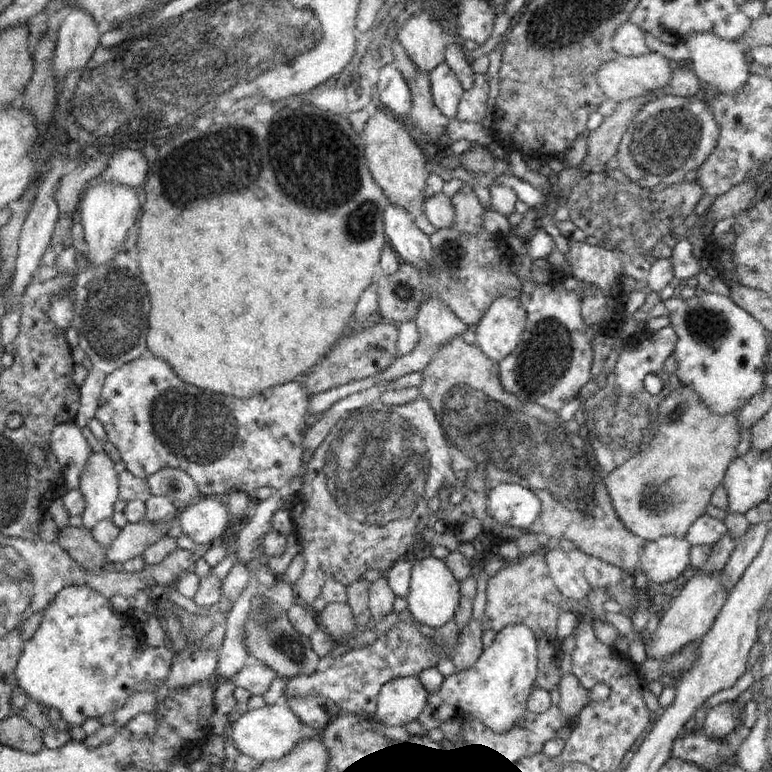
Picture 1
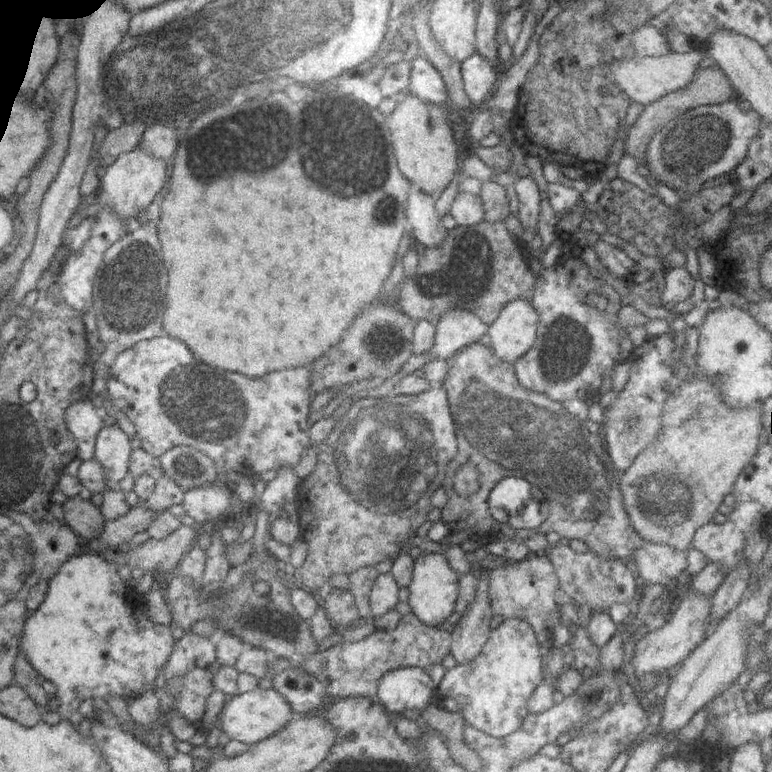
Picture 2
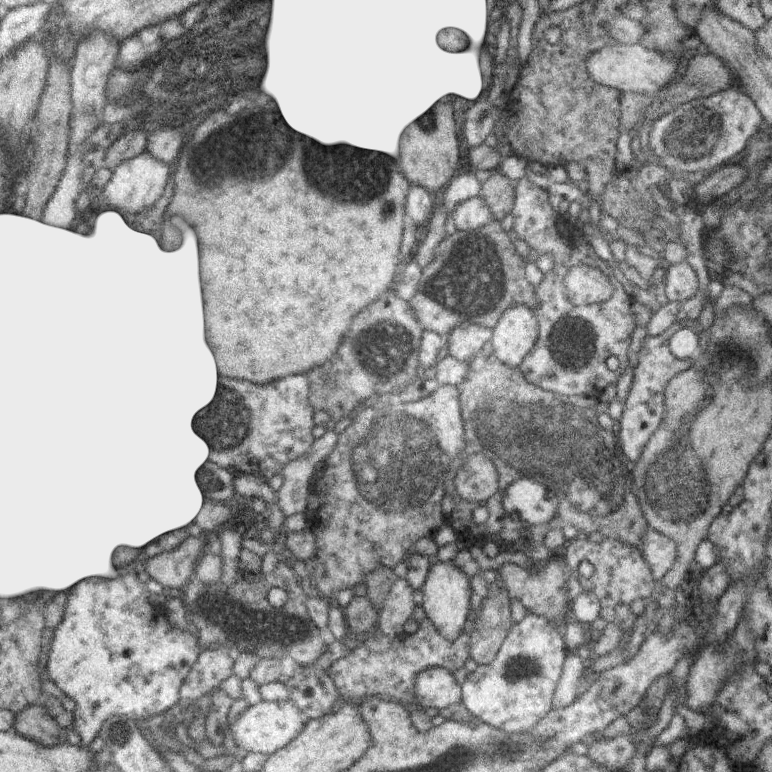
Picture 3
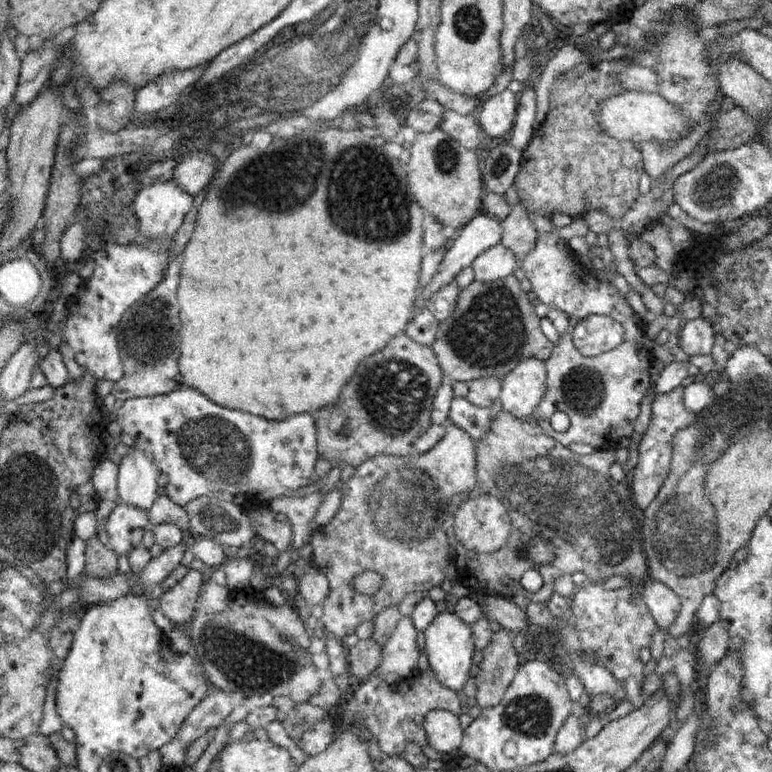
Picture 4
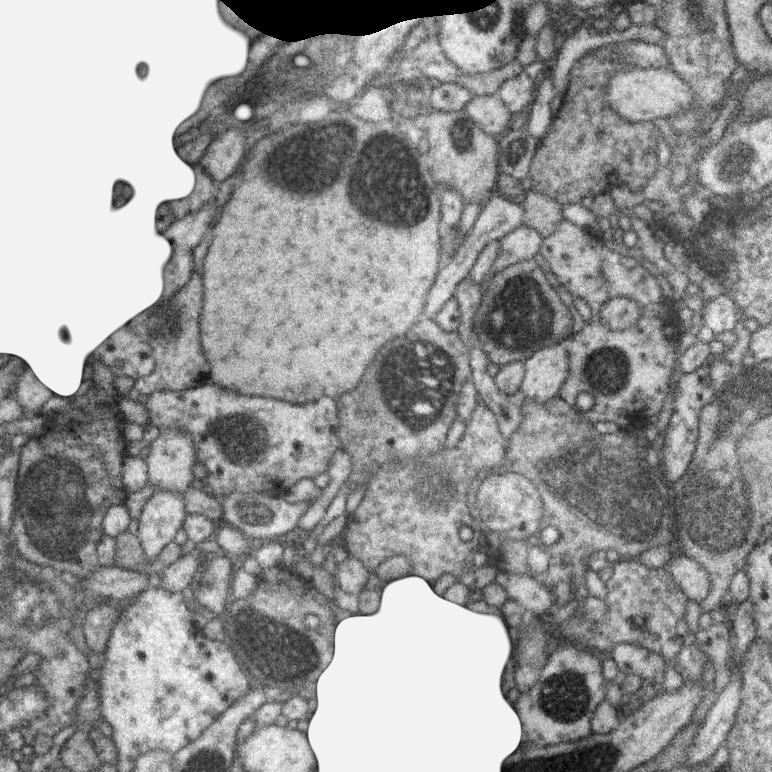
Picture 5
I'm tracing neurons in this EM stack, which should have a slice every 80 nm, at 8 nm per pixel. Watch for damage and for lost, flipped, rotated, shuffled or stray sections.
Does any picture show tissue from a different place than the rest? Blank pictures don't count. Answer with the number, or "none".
none

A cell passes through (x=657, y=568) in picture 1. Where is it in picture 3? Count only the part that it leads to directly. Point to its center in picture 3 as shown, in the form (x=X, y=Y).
(x=660, y=551)

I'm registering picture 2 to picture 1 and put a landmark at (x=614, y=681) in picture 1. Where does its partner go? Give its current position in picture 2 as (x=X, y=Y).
(x=614, y=684)

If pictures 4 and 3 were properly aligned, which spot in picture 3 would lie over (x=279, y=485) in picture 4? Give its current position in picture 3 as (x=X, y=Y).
(x=268, y=445)

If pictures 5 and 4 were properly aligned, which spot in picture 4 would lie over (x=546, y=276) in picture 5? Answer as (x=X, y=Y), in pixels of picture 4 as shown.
(x=522, y=295)

